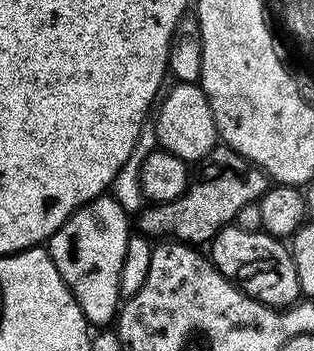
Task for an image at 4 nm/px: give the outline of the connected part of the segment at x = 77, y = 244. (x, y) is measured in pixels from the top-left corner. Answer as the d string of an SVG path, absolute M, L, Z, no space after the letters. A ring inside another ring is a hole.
M110 193L98 195L96 199L91 199L86 205L73 212L69 218L52 233L49 240L49 250L53 265L57 265L57 273L65 281L65 285L73 293L81 313L87 319L88 324L95 329L103 329L107 323L116 318L121 310L121 300L119 297L119 286L121 285L121 265L125 261L125 245L127 238L132 235L132 228L127 228L129 214L118 204Z

